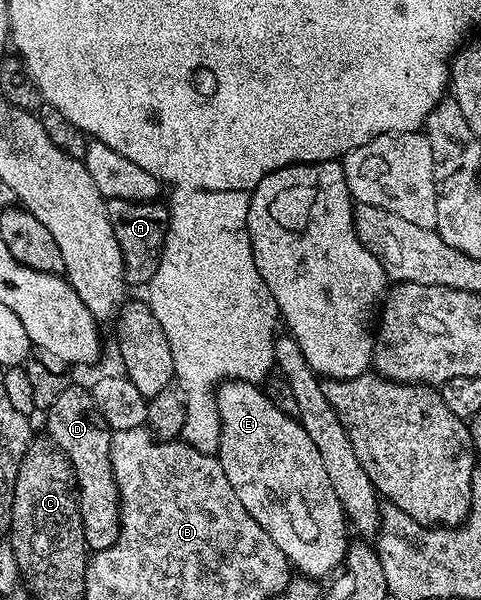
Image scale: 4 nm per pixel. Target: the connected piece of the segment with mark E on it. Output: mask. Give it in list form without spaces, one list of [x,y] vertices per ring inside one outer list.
[[[228,379],[216,388],[214,394],[221,423],[217,456],[225,471],[225,479],[229,479],[233,491],[237,491],[237,499],[241,499],[245,511],[261,523],[261,531],[281,547],[288,562],[302,576],[308,579],[330,578],[347,556],[349,525],[341,499],[337,499],[337,491],[333,491],[333,483],[329,483],[325,463],[321,463],[321,454],[317,452],[313,439],[309,439],[309,431],[305,431],[303,424],[292,414],[273,407],[258,384]]]

